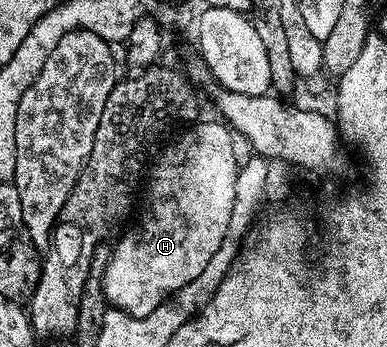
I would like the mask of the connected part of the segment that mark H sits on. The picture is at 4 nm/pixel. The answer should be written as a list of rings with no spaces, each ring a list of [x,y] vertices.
[[[214,119],[215,121],[204,120],[191,123],[187,127],[190,129],[179,140],[172,141],[159,154],[158,161],[154,165],[152,165],[153,163],[149,165],[148,180],[150,176],[150,185],[146,188],[146,209],[142,212],[142,221],[135,228],[127,227],[117,237],[117,240],[119,239],[118,245],[115,246],[114,253],[108,256],[108,259],[105,261],[102,280],[103,292],[106,295],[107,301],[113,307],[120,309],[121,312],[128,313],[129,316],[147,316],[148,314],[152,314],[152,310],[156,310],[156,306],[160,306],[164,301],[169,300],[175,292],[178,292],[184,286],[188,286],[188,282],[192,282],[192,278],[197,278],[204,271],[204,266],[208,266],[208,261],[212,259],[212,254],[216,254],[216,250],[220,250],[220,246],[224,242],[224,234],[228,230],[228,218],[232,218],[232,202],[236,202],[236,178],[238,177],[239,168],[236,164],[235,156],[232,154],[231,129],[217,119]]]

